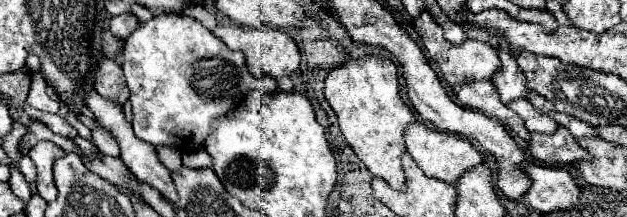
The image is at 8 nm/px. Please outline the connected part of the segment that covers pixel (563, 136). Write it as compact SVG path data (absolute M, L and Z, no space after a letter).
M561 126L553 134L531 134L527 148L533 160L541 160L545 164L553 162L557 166L589 158L587 150L583 150L577 140L571 138L571 134Z

